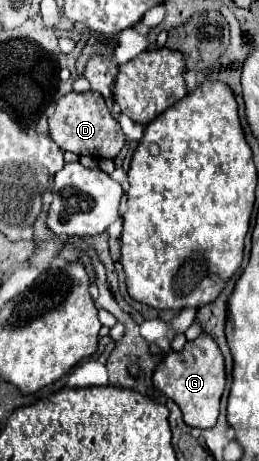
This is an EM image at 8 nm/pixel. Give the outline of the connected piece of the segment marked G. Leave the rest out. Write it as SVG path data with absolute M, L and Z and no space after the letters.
M202 333L194 341L188 341L182 351L168 351L162 363L156 367L152 381L164 395L176 401L176 405L184 415L186 425L200 429L208 429L216 425L220 397L226 387L226 369L224 369L222 351L212 339L212 335Z

